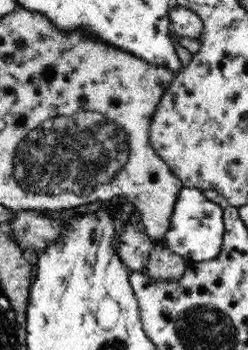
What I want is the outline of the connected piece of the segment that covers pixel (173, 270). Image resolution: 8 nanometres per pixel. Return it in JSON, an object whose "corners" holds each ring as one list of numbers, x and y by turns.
{"corners":[[157,242,144,272,155,278,178,279,185,273,188,264,187,259,172,252,161,242]]}

